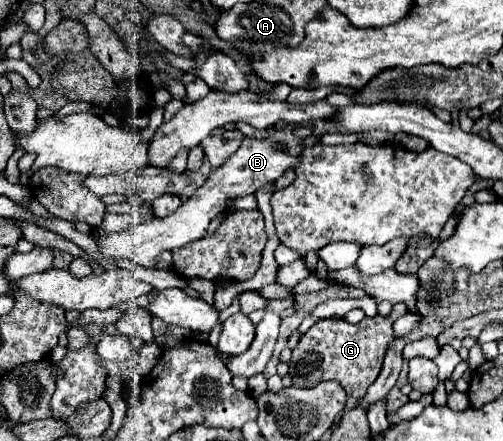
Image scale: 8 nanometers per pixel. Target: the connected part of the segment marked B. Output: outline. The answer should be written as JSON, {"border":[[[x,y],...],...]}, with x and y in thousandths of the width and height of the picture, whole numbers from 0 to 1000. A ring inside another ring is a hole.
{"border":[[[571,288],[567,297],[539,293],[539,311],[511,320],[511,315],[487,315],[483,329],[467,351],[459,351],[443,379],[431,388],[419,388],[412,415],[396,424],[344,488],[328,497],[300,497],[280,510],[256,515],[237,528],[209,528],[201,524],[193,537],[197,578],[205,592],[260,592],[276,605],[312,610],[312,596],[320,592],[324,569],[344,569],[352,560],[376,556],[392,542],[400,542],[412,528],[412,515],[423,492],[439,488],[447,478],[447,456],[459,447],[487,447],[507,438],[515,424],[523,424],[535,410],[555,406],[571,379],[586,379],[594,370],[598,351],[598,315],[583,311],[583,288]]]}

